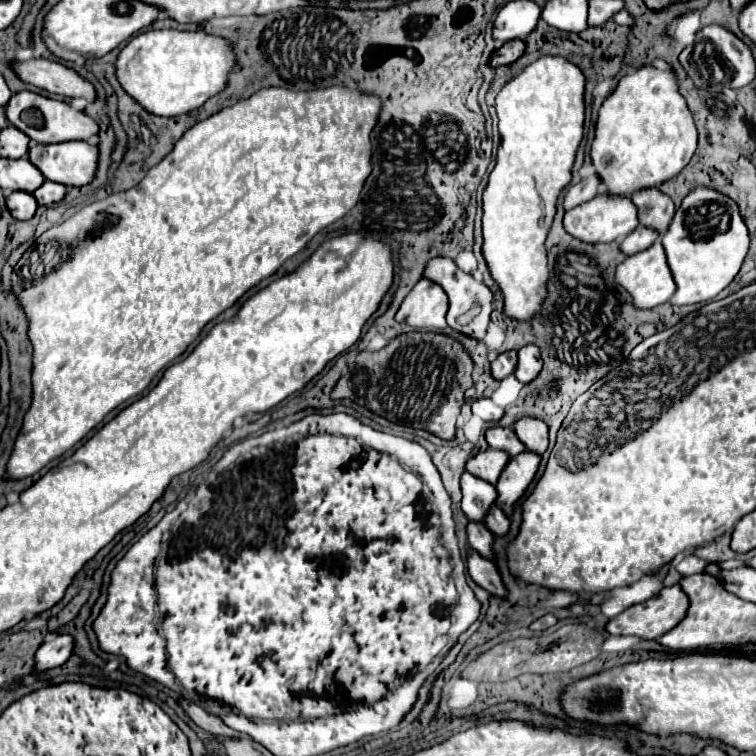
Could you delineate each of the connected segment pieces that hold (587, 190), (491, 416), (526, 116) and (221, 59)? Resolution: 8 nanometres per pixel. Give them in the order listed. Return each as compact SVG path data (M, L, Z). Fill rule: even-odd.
M594 173L594 175L590 175L570 187L570 191L564 197L564 209L572 209L584 201L590 201L600 191L602 191L602 179L598 179L598 175Z
M476 399L472 403L472 413L484 421L494 421L494 423L500 421L504 415L504 411L498 405L494 405L490 399Z
M544 55L532 65L524 67L520 75L510 79L496 97L496 113L500 119L498 129L502 135L502 143L498 147L496 167L490 173L488 185L484 189L482 253L492 279L504 293L504 315L516 321L526 323L534 319L538 307L542 307L542 299L548 297L550 269L544 243L550 231L550 223L554 219L558 197L572 179L572 167L584 137L584 91L586 77L576 63L562 55Z
M150 29L134 37L118 55L116 61L116 75L122 87L130 97L134 97L144 109L154 115L182 115L190 113L206 103L206 99L214 97L216 93L226 87L226 79L230 71L234 71L234 47L230 47L230 39L210 35L202 29L196 31L178 31L178 29Z

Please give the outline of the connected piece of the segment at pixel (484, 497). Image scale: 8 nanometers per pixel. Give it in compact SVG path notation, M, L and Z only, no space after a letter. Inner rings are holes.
M464 473L462 475L462 495L464 495L462 497L462 511L466 513L466 517L470 521L484 523L490 505L496 503L498 491L494 485L486 483L470 473Z

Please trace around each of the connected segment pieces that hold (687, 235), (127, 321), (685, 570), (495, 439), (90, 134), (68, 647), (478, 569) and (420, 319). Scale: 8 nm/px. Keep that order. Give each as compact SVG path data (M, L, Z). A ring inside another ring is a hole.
M698 185L676 209L666 235L662 235L662 245L678 287L670 303L690 305L714 299L736 277L748 253L750 233L734 199L712 187Z
M278 87L262 89L252 97L242 99L236 105L226 107L220 113L188 129L182 135L182 139L178 139L178 143L174 145L174 151L166 155L166 159L162 159L156 167L152 167L148 175L140 181L140 185L122 193L114 193L104 201L90 203L84 209L80 209L74 217L66 219L64 223L40 235L20 257L12 275L14 293L18 295L18 301L30 319L28 337L34 345L34 369L32 369L34 397L24 417L24 425L18 433L12 457L8 461L8 477L10 479L30 477L36 471L40 471L48 461L58 459L66 451L70 451L80 439L84 439L94 427L98 427L112 409L140 395L152 383L152 379L158 375L160 369L168 367L176 357L180 357L188 349L188 345L200 335L200 331L208 321L212 321L230 305L234 305L250 287L258 285L262 279L276 273L278 267L286 259L296 255L320 229L342 219L360 199L362 185L370 175L372 169L370 131L376 125L378 113L380 113L380 99L376 95L350 91L344 87L330 87L316 91L288 91ZM46 237L48 243L52 243L52 247L58 247L56 253L60 251L58 257L52 261L52 265L48 265L50 261L46 259Z
M684 557L684 559L676 565L676 569L684 577L704 573L706 565L708 565L708 563L702 561L702 559L698 559L698 557Z
M492 427L486 431L486 441L492 449L500 449L506 451L510 457L520 455L522 451L526 451L526 447L522 445L522 441L514 435L514 429L508 427Z
M32 91L14 93L8 101L6 117L14 127L24 131L36 143L62 143L62 141L74 141L74 139L96 143L98 131L100 131L98 123L92 117L88 117L84 111L76 111L66 101L50 99L40 93L32 93Z
M70 635L48 637L34 655L34 673L46 673L48 669L56 669L68 661L72 655L74 641Z
M470 551L468 555L468 573L474 579L476 585L484 587L490 595L506 599L508 597L508 589L496 569L496 565L484 557L480 557L476 551Z
M420 279L402 301L396 313L396 321L406 323L414 329L434 331L434 327L444 329L448 325L446 311L448 311L448 297L444 289L432 283L430 279Z

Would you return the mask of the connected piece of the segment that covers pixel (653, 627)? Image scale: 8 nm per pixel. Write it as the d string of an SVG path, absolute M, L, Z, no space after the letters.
M680 583L672 585L672 587L664 587L658 595L654 595L652 599L632 605L626 611L622 611L618 617L614 617L608 625L606 631L610 635L638 635L642 639L658 639L660 635L668 633L672 627L676 627L680 623L682 617L686 617L686 611L690 607L690 599L684 595Z

